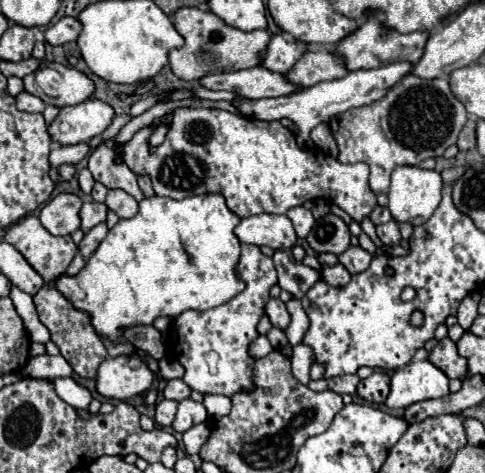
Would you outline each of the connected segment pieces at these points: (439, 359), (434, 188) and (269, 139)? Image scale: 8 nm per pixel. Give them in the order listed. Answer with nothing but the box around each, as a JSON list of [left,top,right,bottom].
[[428,337,466,379],[388,165,442,225],[106,107,376,223]]

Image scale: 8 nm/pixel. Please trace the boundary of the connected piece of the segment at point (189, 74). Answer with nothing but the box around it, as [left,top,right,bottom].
[170,7,270,81]

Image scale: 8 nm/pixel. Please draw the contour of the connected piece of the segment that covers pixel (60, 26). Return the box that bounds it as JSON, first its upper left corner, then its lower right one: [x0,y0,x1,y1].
[44,17,82,45]

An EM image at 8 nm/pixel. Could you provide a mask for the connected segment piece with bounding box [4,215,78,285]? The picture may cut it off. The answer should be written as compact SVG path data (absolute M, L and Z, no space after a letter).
M28 215L24 217L22 221L14 223L8 231L6 231L6 237L4 237L6 243L14 245L22 255L24 259L34 267L34 271L38 271L38 275L50 285L54 283L60 275L66 273L70 261L74 259L78 247L74 245L74 241L70 239L70 235L64 235L64 237L56 237L52 233L48 233L48 229L44 229L44 225L40 223L38 217L34 215Z

